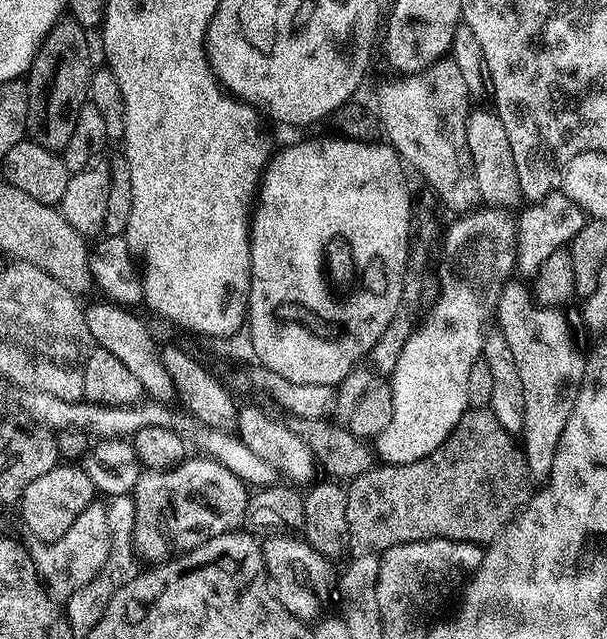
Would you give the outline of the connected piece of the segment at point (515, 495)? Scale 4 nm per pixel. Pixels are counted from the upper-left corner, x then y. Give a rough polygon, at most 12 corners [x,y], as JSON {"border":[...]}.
{"border":[[468,409],[415,463],[346,487],[346,547],[488,545],[532,498],[526,458]]}

